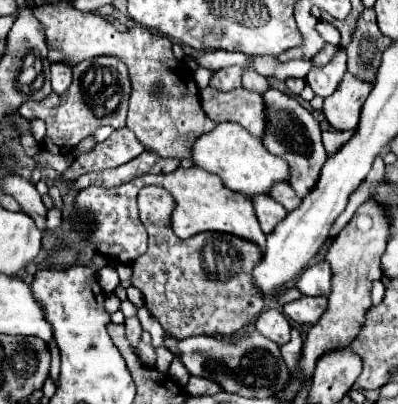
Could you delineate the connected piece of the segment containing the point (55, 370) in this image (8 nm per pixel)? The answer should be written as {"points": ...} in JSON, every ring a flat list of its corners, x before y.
{"points":[[52,339,52,343,50,343,50,354,51,354,51,365,50,365,50,376,56,385,58,383,58,377,60,373,60,352,58,347,56,347,56,343,54,343,54,339]]}

